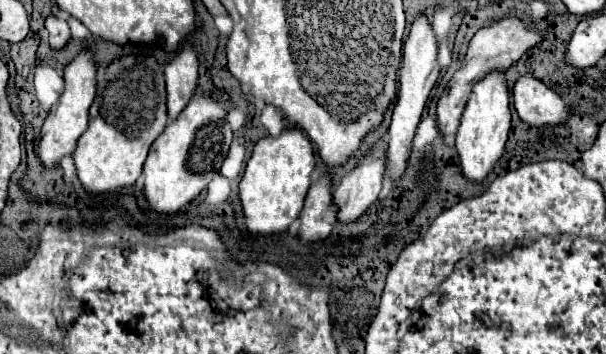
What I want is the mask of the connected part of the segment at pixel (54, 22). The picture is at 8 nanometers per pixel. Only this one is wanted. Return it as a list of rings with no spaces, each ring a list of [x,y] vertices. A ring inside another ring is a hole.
[[[49,16],[45,20],[45,28],[49,32],[49,44],[53,50],[63,50],[67,42],[71,40],[71,30],[65,20],[59,20],[57,16]]]

